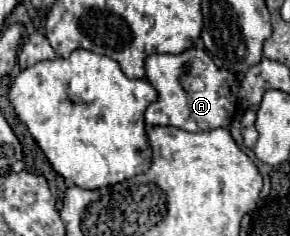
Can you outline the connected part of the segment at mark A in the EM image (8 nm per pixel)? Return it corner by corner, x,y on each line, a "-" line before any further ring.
204,48
182,54
152,54
144,62
146,80
158,90
158,100
146,108
148,126
174,126
186,132
228,128
236,112
238,80
228,70
216,68

